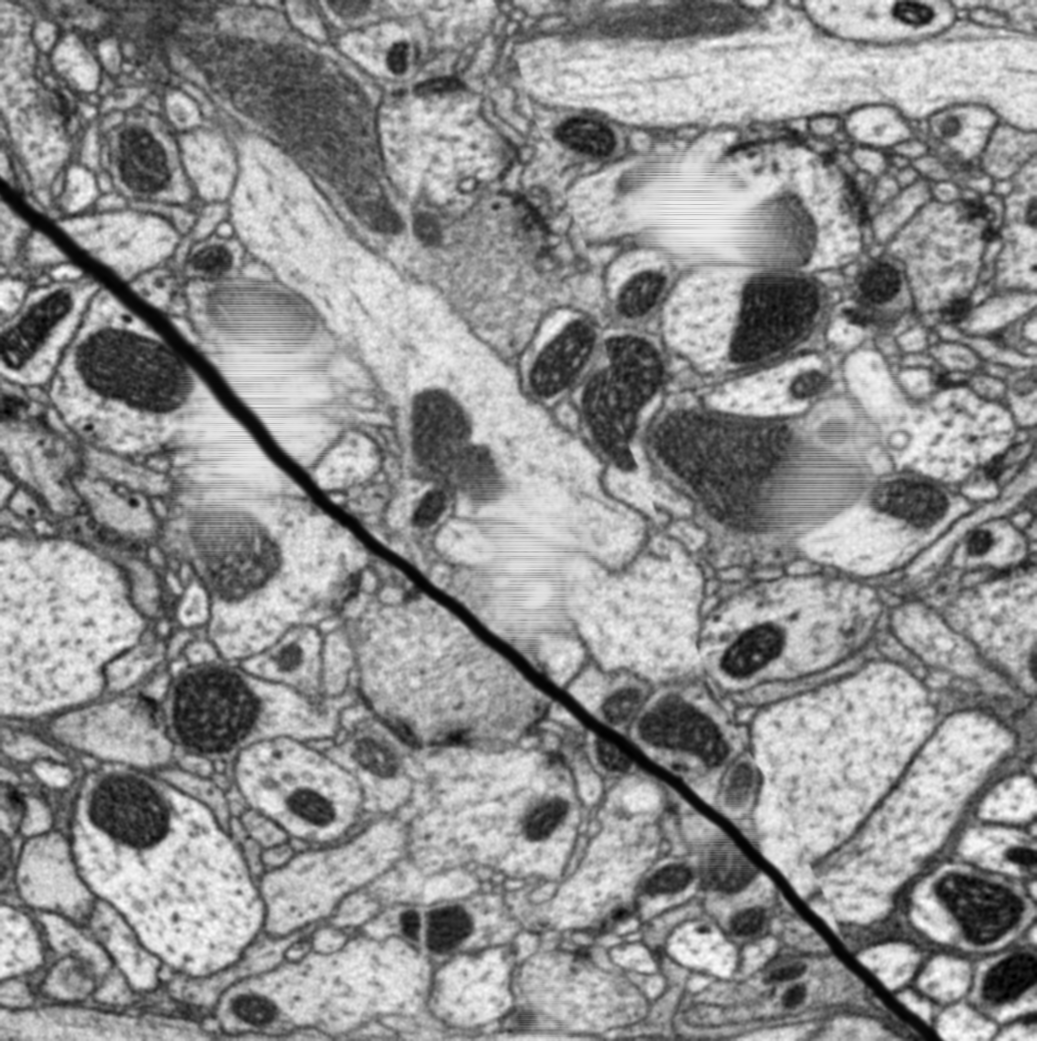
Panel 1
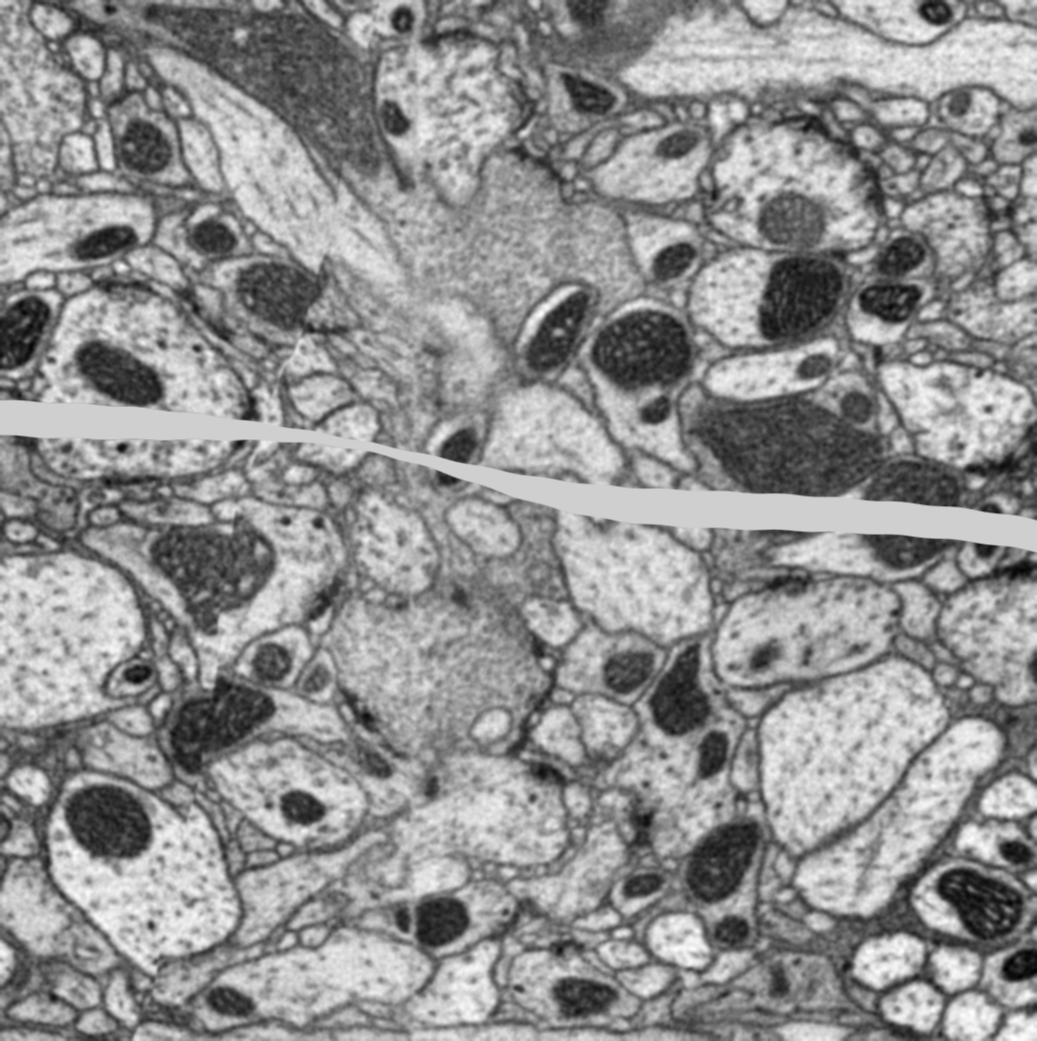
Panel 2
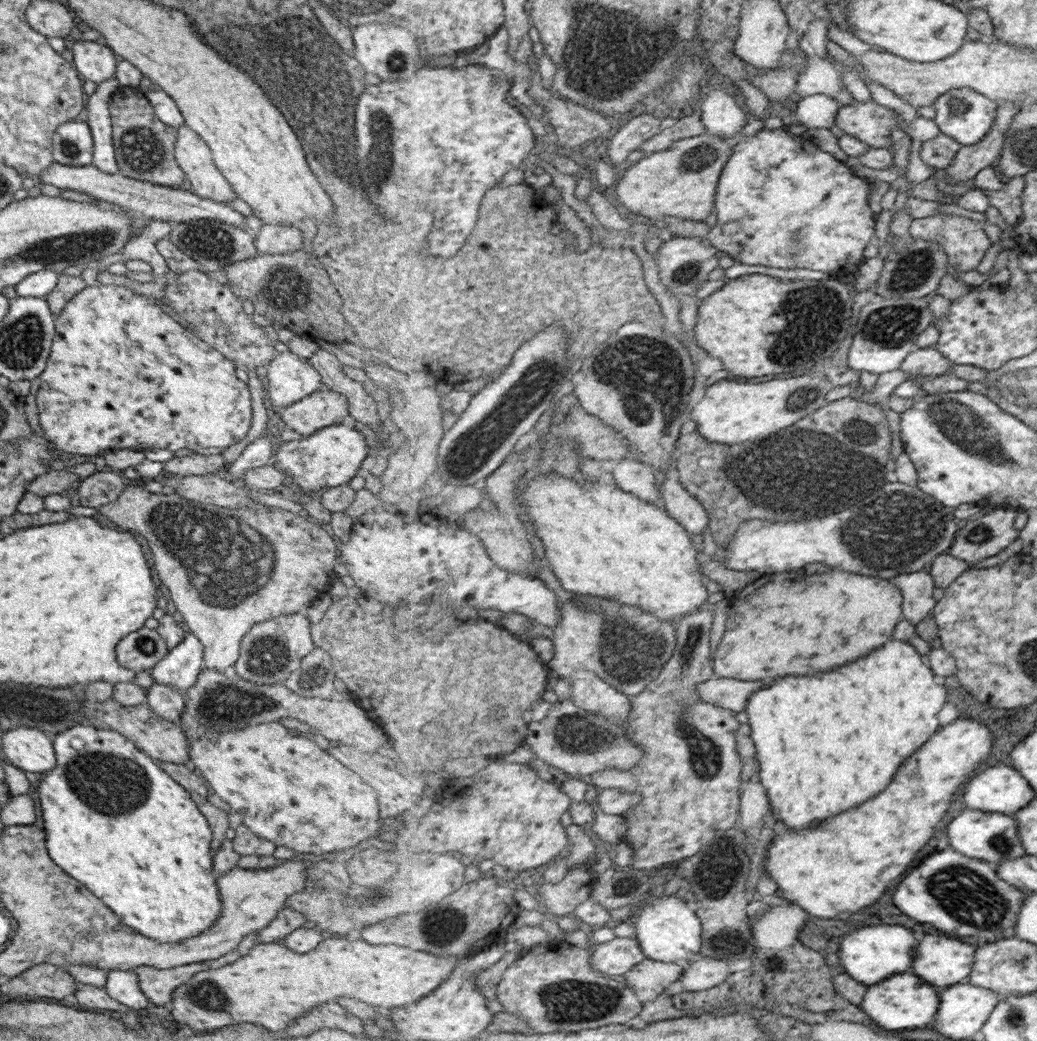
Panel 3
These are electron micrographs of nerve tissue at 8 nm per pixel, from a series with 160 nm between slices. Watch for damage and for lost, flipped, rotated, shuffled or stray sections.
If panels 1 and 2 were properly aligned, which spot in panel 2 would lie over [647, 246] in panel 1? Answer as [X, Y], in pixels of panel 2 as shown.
[661, 227]

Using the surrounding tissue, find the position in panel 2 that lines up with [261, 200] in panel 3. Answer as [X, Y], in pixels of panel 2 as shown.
[260, 199]

